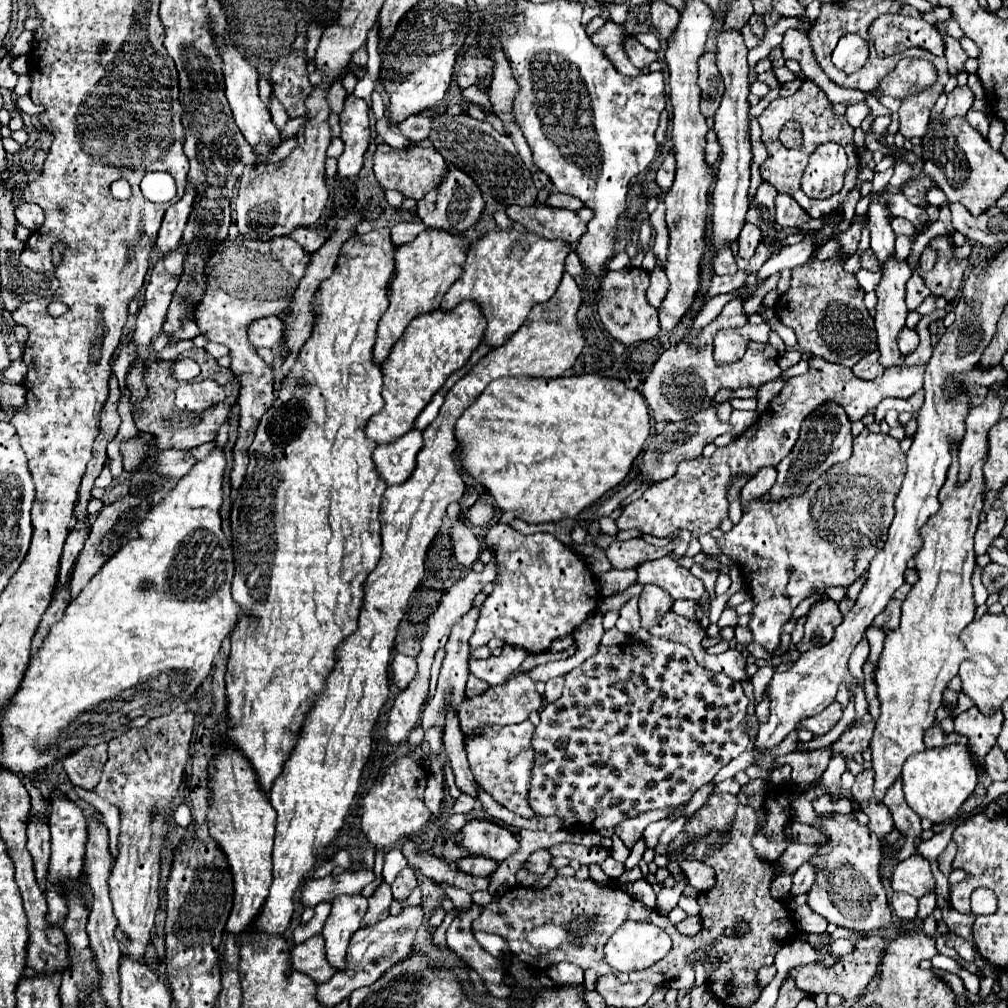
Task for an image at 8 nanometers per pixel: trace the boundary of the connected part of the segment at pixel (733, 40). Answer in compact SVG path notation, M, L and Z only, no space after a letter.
M722 29L716 39L716 65L722 75L722 81L726 85L726 91L722 95L722 103L714 115L714 129L718 133L718 141L722 145L722 159L718 165L718 175L716 175L716 187L712 193L712 245L714 245L714 255L718 253L720 247L730 245L738 235L744 225L746 213L748 213L748 185L750 185L750 159L752 159L752 149L750 149L750 125L748 125L748 63L746 63L748 49L744 45L744 39L740 31L734 29Z

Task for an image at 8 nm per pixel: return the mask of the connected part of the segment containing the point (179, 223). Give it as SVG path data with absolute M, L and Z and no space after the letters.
M188 181L186 191L184 191L184 197L176 205L168 207L166 217L162 221L162 227L160 227L160 233L158 233L158 241L156 241L156 247L158 247L160 253L168 253L182 239L182 231L184 231L186 221L188 221L188 215L192 211L194 197L196 197L196 189Z

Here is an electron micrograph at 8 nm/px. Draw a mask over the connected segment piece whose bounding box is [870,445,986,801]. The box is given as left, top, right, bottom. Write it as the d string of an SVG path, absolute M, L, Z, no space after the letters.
M952 445L952 465L946 473L946 483L938 493L940 511L930 517L930 521L922 527L922 549L914 555L918 581L912 585L912 591L902 603L902 617L896 629L890 629L884 639L884 649L878 659L876 669L876 685L878 685L878 699L880 699L880 717L876 721L874 737L872 737L872 765L874 765L874 795L882 801L886 789L900 777L904 761L918 751L924 751L922 735L928 727L934 725L936 709L940 709L942 693L952 677L956 677L962 657L966 657L966 649L960 641L960 631L974 619L976 603L972 595L972 575L976 569L976 555L974 555L974 533L980 523L980 513L984 511L984 477L982 465L986 459L978 461L972 467L970 479L966 483L958 483L958 447Z

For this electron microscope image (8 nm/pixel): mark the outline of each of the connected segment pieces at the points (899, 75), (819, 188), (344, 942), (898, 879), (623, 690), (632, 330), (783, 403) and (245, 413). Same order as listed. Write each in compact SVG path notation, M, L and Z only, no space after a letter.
M904 57L894 73L886 75L878 89L874 89L874 93L892 93L892 97L906 97L906 95L914 95L926 87L930 87L936 81L936 69L932 63L928 63L926 59L912 59L912 57Z
M822 143L808 159L802 175L802 191L810 199L828 199L842 189L846 153L838 143Z
M342 895L332 903L332 913L326 919L322 935L326 941L326 959L336 971L346 969L346 949L352 933L360 929L366 907L366 897L362 895Z
M918 853L910 855L906 861L894 867L890 887L898 893L908 893L916 899L920 899L928 891L934 891L934 877L930 871L930 863Z
M652 637L650 641L626 641L614 647L604 647L600 645L596 655L588 657L578 669L572 669L564 675L566 685L564 693L558 701L548 703L540 711L540 723L534 729L532 737L532 749L534 749L534 767L532 767L532 777L530 777L530 789L528 789L528 801L530 809L534 809L536 817L550 817L556 815L566 831L572 833L588 833L588 831L602 831L602 829L612 829L624 819L638 817L644 811L650 809L664 809L664 807L676 807L694 795L702 785L710 783L714 775L728 765L734 757L738 757L742 751L748 747L748 735L744 731L744 717L746 717L746 707L748 707L748 697L742 691L742 685L734 679L730 679L724 673L714 673L702 665L696 663L694 655L690 649L684 645L678 645L674 641L662 639L662 637Z
M640 267L608 271L606 277L602 277L602 283L598 289L598 315L604 323L604 327L608 329L608 333L624 345L650 341L660 331L658 311L654 307L650 307L646 301L648 285L650 285L650 275L646 269L640 269Z
M820 357L808 359L810 369L804 375L792 377L782 391L770 401L768 409L760 415L756 425L748 427L738 439L730 445L714 451L712 457L696 457L692 461L682 461L678 471L650 485L644 495L632 501L622 515L616 519L618 531L622 529L640 529L644 535L652 537L672 537L682 529L688 529L694 535L710 533L720 527L720 521L728 517L728 487L736 477L744 473L758 473L764 465L778 465L794 447L800 431L800 423L824 401L842 403L850 421L862 419L868 411L876 409L882 399L900 397L906 399L924 385L924 367L926 365L900 365L898 369L886 369L882 377L874 381L862 381L854 373L838 363L822 361Z
M228 235L222 245L212 253L206 263L206 293L194 311L194 319L206 339L222 343L230 349L230 371L240 383L240 427L238 441L234 445L234 465L230 473L232 487L240 487L248 467L248 447L254 441L254 433L262 415L274 403L272 369L256 355L256 349L246 339L250 321L276 315L284 317L292 301L292 295L308 267L310 255L290 237L276 237L274 241L254 241L242 235Z

